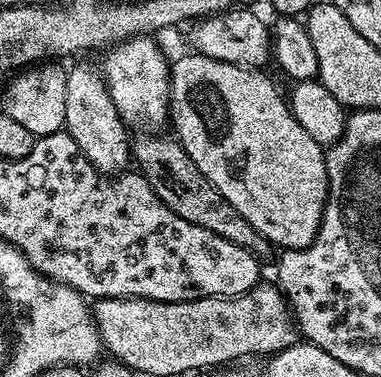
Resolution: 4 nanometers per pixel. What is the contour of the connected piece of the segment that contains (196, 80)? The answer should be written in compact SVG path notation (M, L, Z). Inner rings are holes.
M195 52L173 61L170 73L169 105L172 126L176 128L174 134L190 160L194 160L198 172L202 172L214 189L238 208L238 216L273 247L307 250L316 238L328 199L326 150L306 133L298 120L294 120L285 95L280 95L279 88L264 75L263 69L226 64Z

